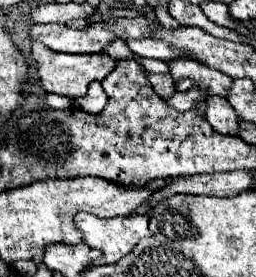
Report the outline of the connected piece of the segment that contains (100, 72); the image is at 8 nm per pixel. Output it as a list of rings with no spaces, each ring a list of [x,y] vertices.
[[[38,41],[32,43],[32,57],[34,57],[34,67],[36,67],[36,79],[40,87],[44,87],[44,91],[74,97],[74,99],[86,95],[90,81],[102,81],[116,67],[116,61],[104,53],[92,53],[92,55],[56,53]]]

